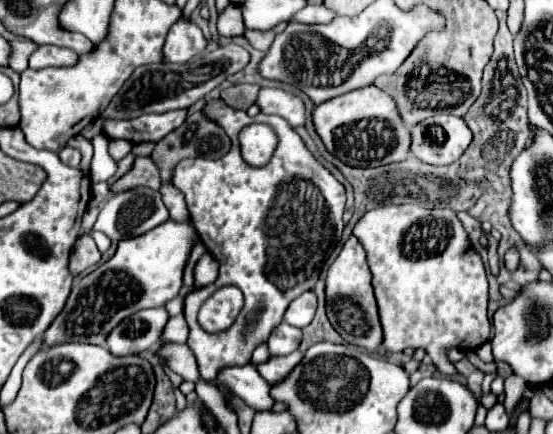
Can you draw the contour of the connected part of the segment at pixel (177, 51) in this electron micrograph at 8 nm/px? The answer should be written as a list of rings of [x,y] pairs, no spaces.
[[[179,18],[171,32],[167,34],[167,42],[163,48],[165,62],[187,62],[193,56],[201,54],[207,40],[197,24],[193,24],[189,18]]]

